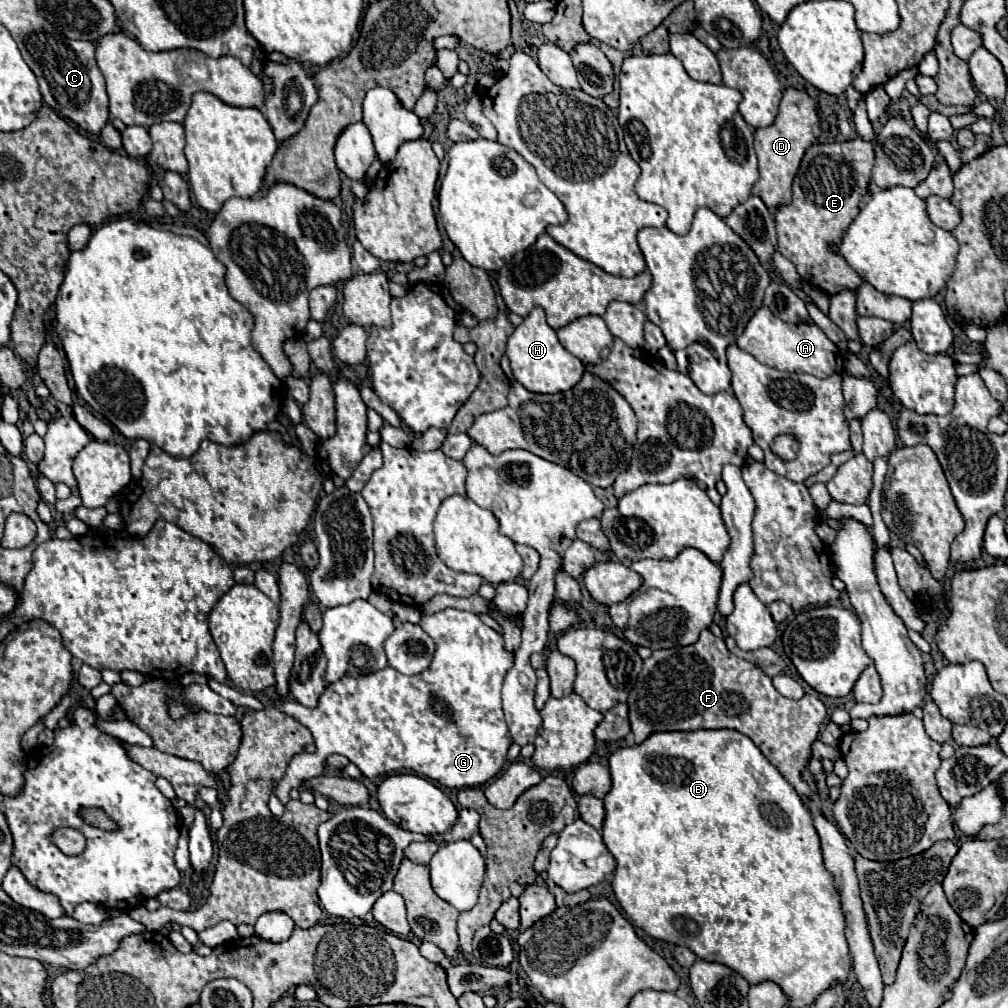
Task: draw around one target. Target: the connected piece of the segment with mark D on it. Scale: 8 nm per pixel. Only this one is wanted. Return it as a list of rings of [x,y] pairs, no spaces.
[[[786,87],[780,101],[780,111],[772,125],[754,131],[754,149],[758,155],[760,179],[752,185],[752,193],[758,195],[768,207],[788,205],[792,201],[792,179],[798,173],[800,161],[806,149],[822,135],[822,117],[818,113],[818,103],[804,89]]]

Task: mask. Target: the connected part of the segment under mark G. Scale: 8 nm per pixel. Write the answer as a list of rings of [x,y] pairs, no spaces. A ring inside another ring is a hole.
[[[444,609],[434,615],[422,615],[420,627],[434,639],[436,653],[432,665],[422,671],[420,675],[406,677],[400,671],[386,667],[374,673],[366,673],[360,677],[342,677],[336,683],[330,683],[326,691],[320,695],[316,707],[304,707],[294,699],[274,699],[274,705],[306,725],[316,741],[316,753],[296,755],[286,775],[274,787],[274,795],[286,805],[288,791],[298,787],[302,781],[322,775],[326,757],[332,753],[340,753],[348,757],[366,777],[390,775],[400,771],[414,771],[420,777],[428,777],[442,787],[462,789],[462,787],[476,787],[490,781],[504,765],[506,751],[512,743],[508,725],[504,721],[502,711],[502,681],[508,669],[514,663],[514,653],[504,651],[504,639],[498,631],[484,625],[474,613],[458,611],[458,609]]]

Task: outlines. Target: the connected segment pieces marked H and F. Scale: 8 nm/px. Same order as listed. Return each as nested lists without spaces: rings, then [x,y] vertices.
[[[534,307],[534,311],[514,329],[508,337],[506,357],[510,359],[510,367],[514,379],[522,383],[528,391],[534,393],[560,393],[572,389],[584,375],[584,365],[578,357],[568,353],[558,337],[556,331],[546,323],[546,313],[542,307]]]
[[[704,629],[692,645],[652,651],[642,665],[636,687],[630,691],[628,709],[636,743],[642,743],[654,731],[736,729],[760,747],[798,795],[812,797],[802,773],[810,761],[810,747],[826,719],[826,707],[814,695],[804,695],[800,701],[780,695],[760,667],[732,655],[724,639],[712,635],[710,629]]]

